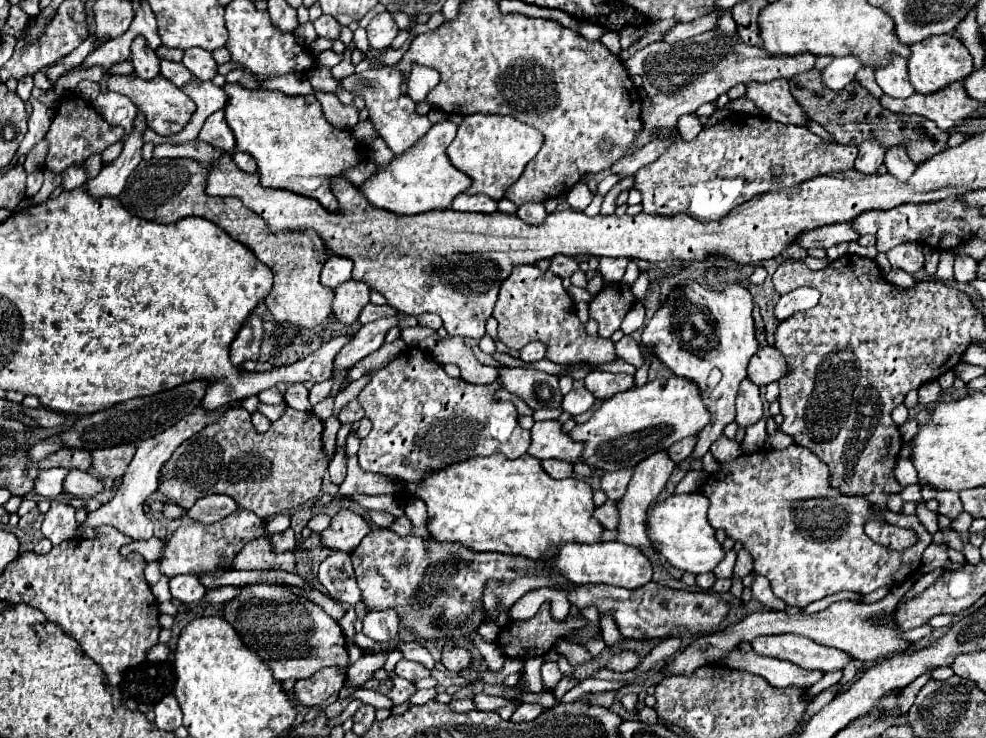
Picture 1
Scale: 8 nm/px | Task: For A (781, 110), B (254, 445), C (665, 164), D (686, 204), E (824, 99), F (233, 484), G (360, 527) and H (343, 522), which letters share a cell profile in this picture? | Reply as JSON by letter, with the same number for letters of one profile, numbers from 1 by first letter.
{"A":1,"B":2,"C":3,"D":3,"E":4,"F":2,"G":5,"H":5}

